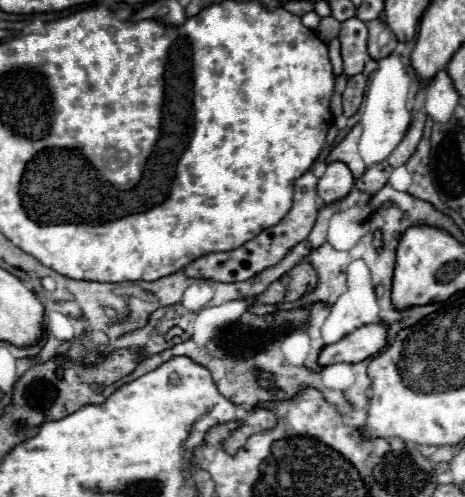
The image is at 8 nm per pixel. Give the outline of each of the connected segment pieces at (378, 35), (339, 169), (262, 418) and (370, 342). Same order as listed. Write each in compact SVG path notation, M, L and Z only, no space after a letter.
M370 20L368 24L368 54L374 58L374 60L382 60L384 56L388 56L394 48L396 48L396 44L398 44L398 40L396 40L396 36L388 30L388 26L386 26L386 22L384 20Z
M330 162L324 176L318 180L318 196L324 204L330 204L338 198L344 198L354 186L350 168L344 162Z
M266 408L250 410L250 434L270 430L270 428L274 428L274 424L276 424L276 418L270 410L266 410Z
M382 322L366 324L352 334L344 336L336 344L328 344L318 362L322 366L336 362L362 362L374 354L378 354L388 344L388 326Z

